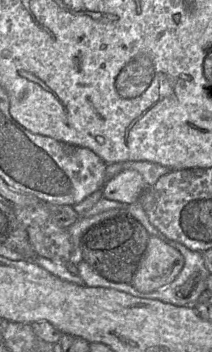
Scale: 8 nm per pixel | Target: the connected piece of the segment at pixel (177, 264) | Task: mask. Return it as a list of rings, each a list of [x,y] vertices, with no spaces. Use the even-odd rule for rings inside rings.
[[[149,236],[144,254],[132,278],[132,286],[149,293],[170,284],[184,266],[184,257],[156,236]]]

